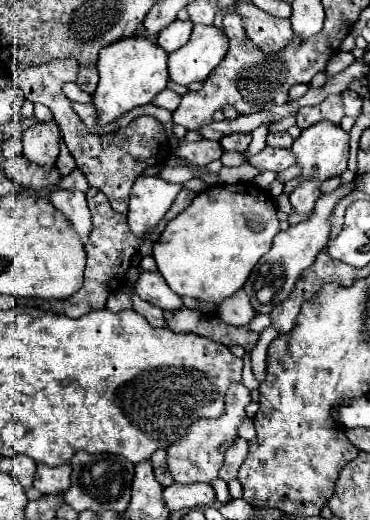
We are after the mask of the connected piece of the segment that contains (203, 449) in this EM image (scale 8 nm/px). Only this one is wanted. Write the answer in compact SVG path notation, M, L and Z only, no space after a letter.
M232 384L226 394L226 414L216 420L200 420L196 422L184 438L178 438L166 452L168 472L178 484L194 484L194 482L212 482L218 476L218 470L224 462L224 452L238 438L238 426L246 418L246 404L250 402L250 392L244 384Z

